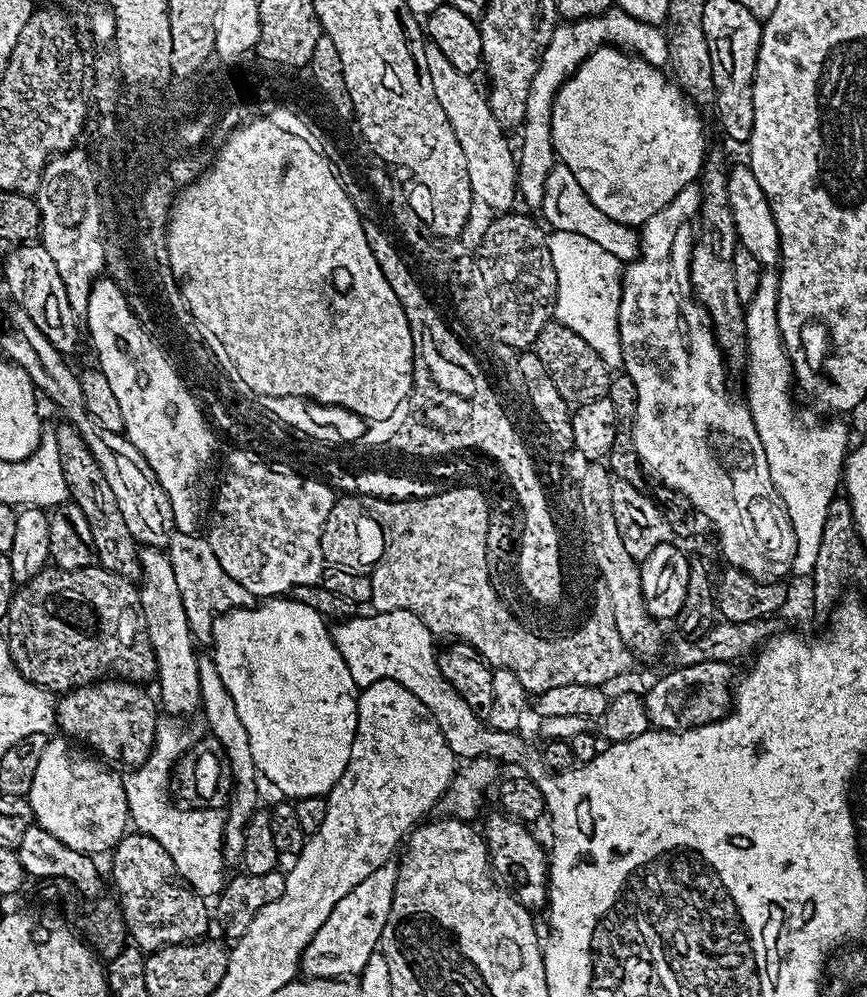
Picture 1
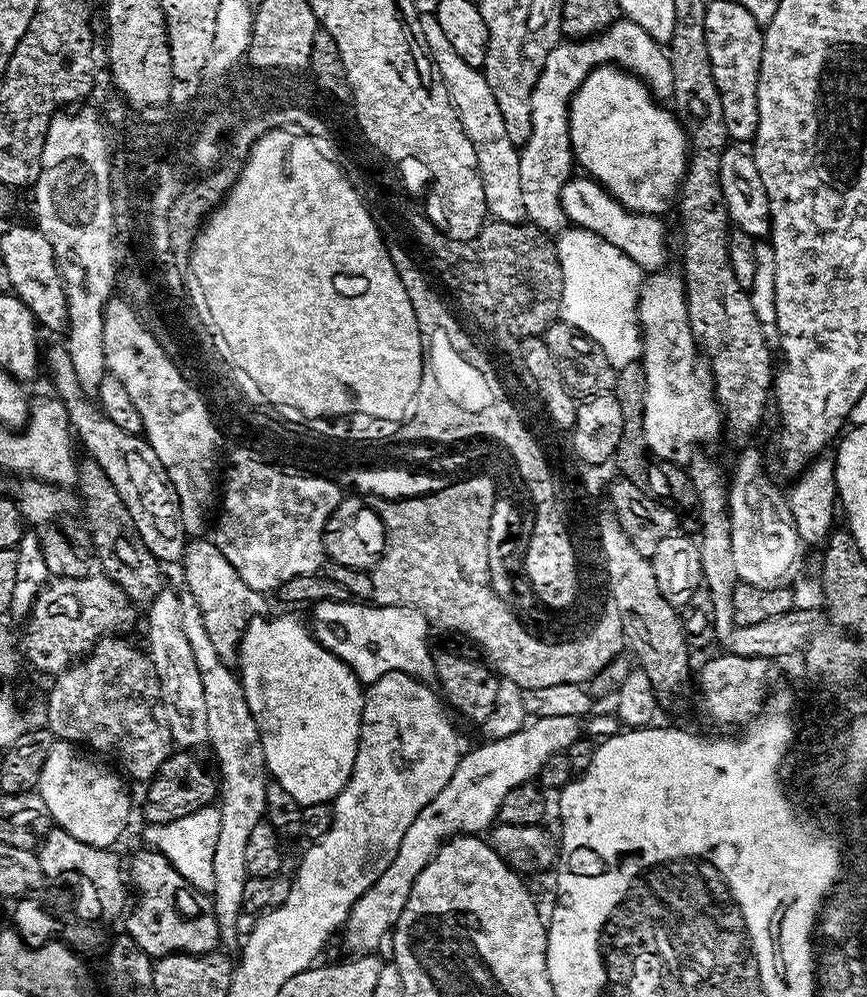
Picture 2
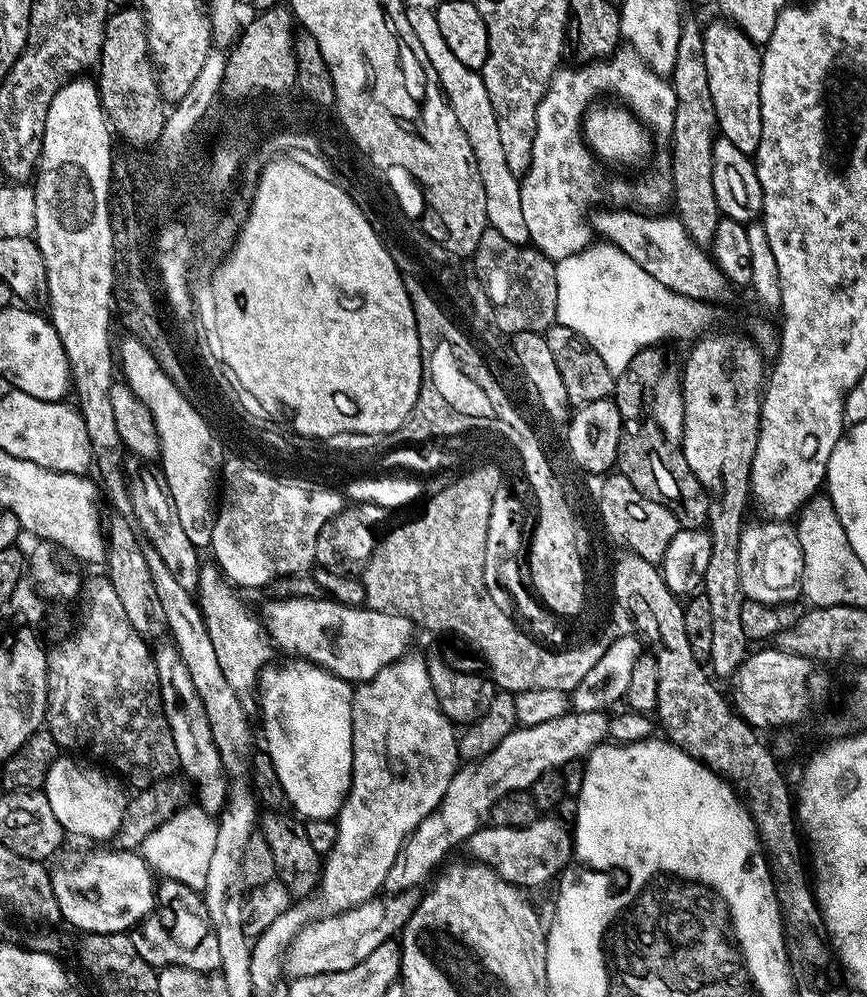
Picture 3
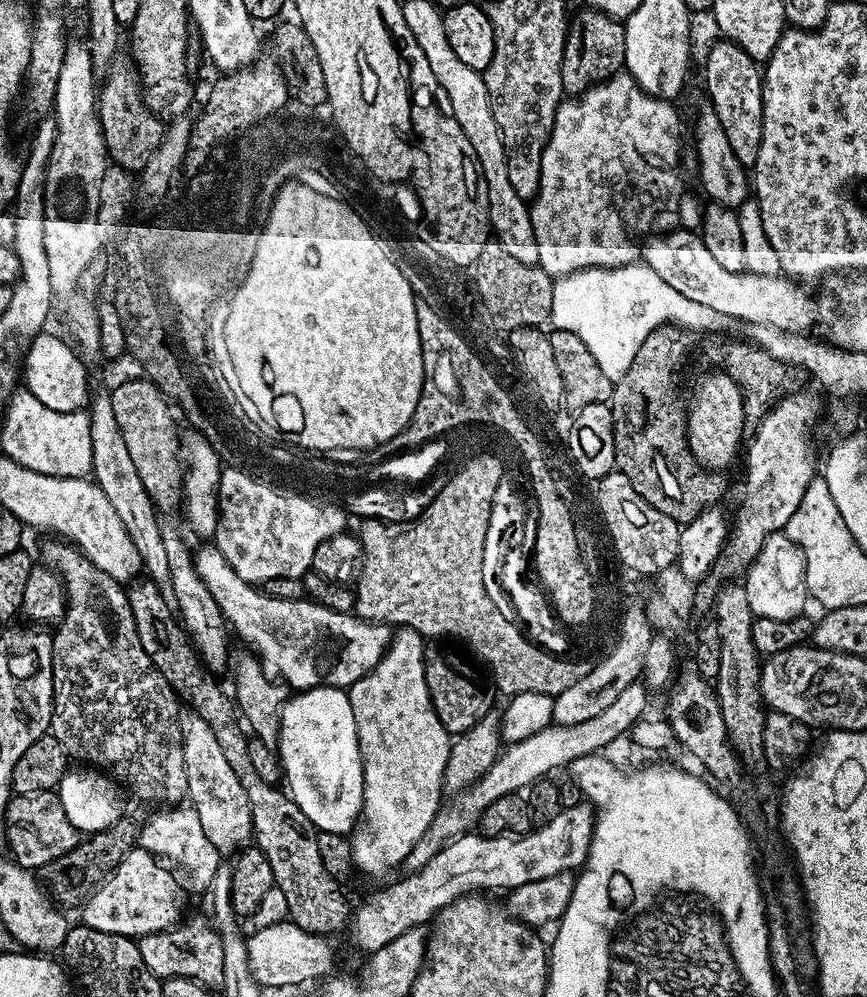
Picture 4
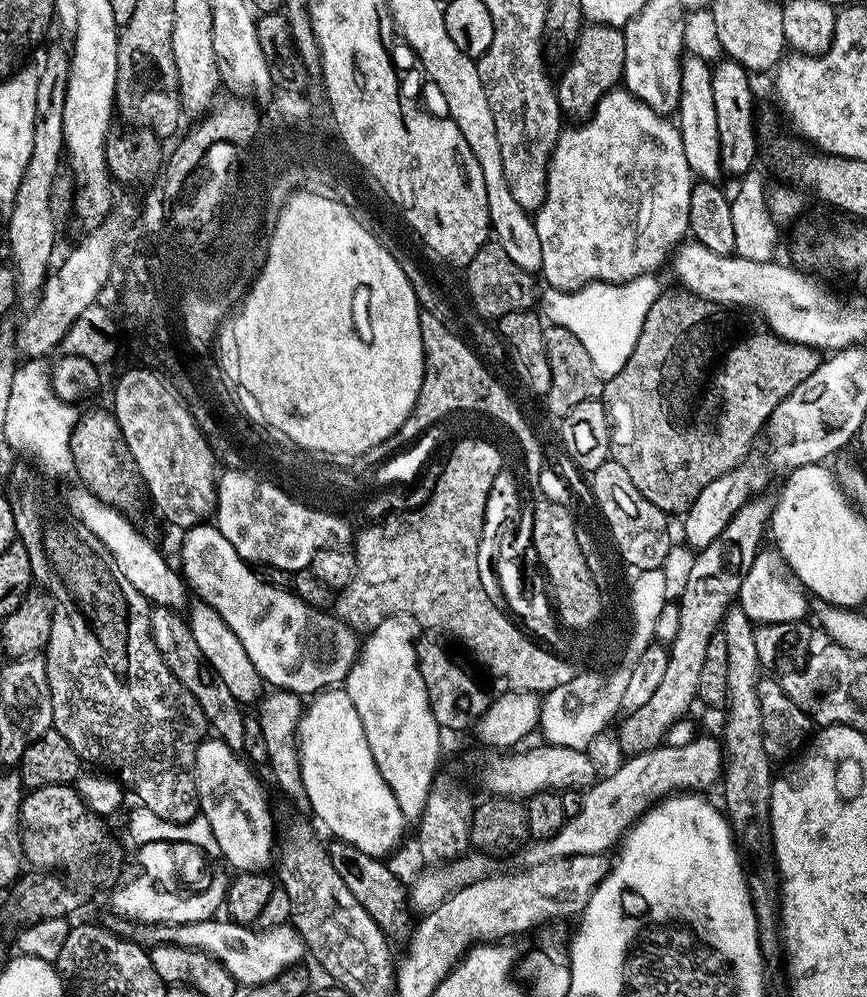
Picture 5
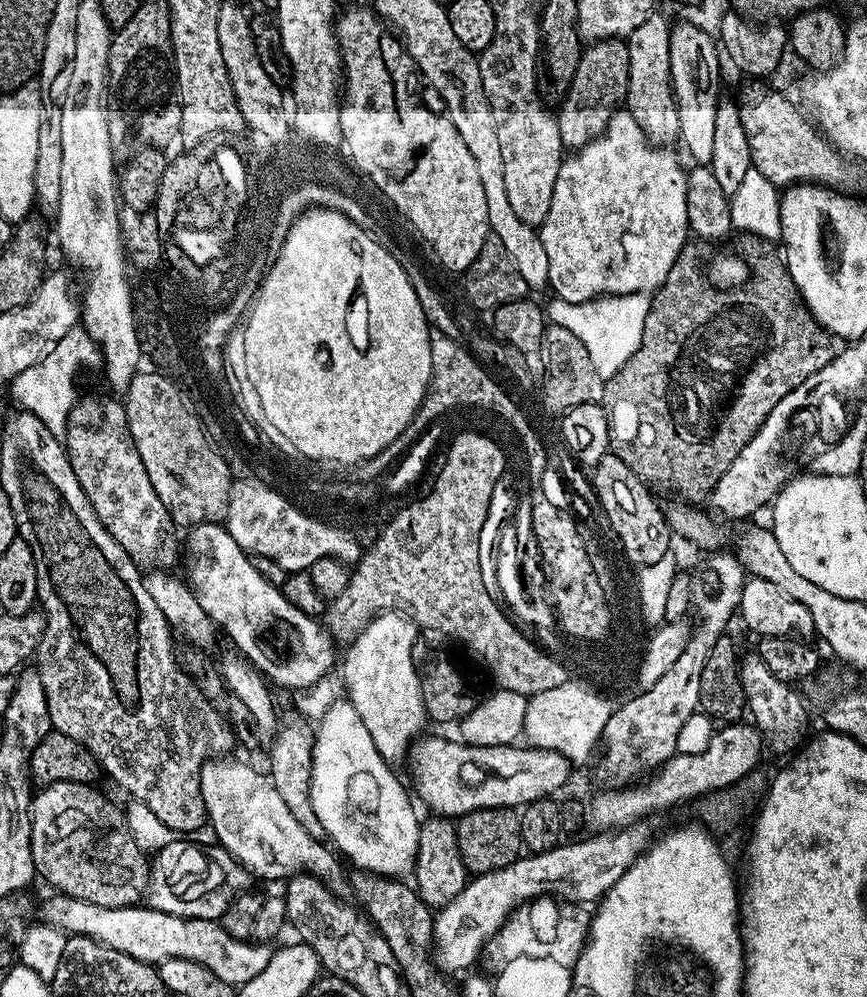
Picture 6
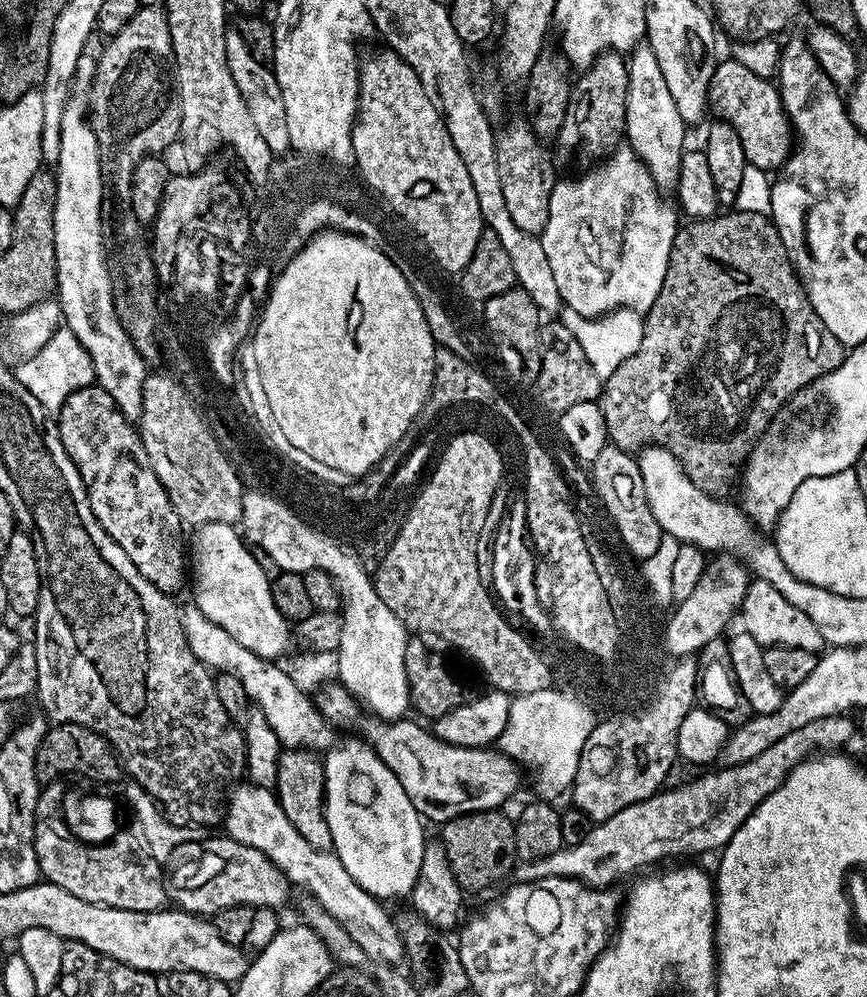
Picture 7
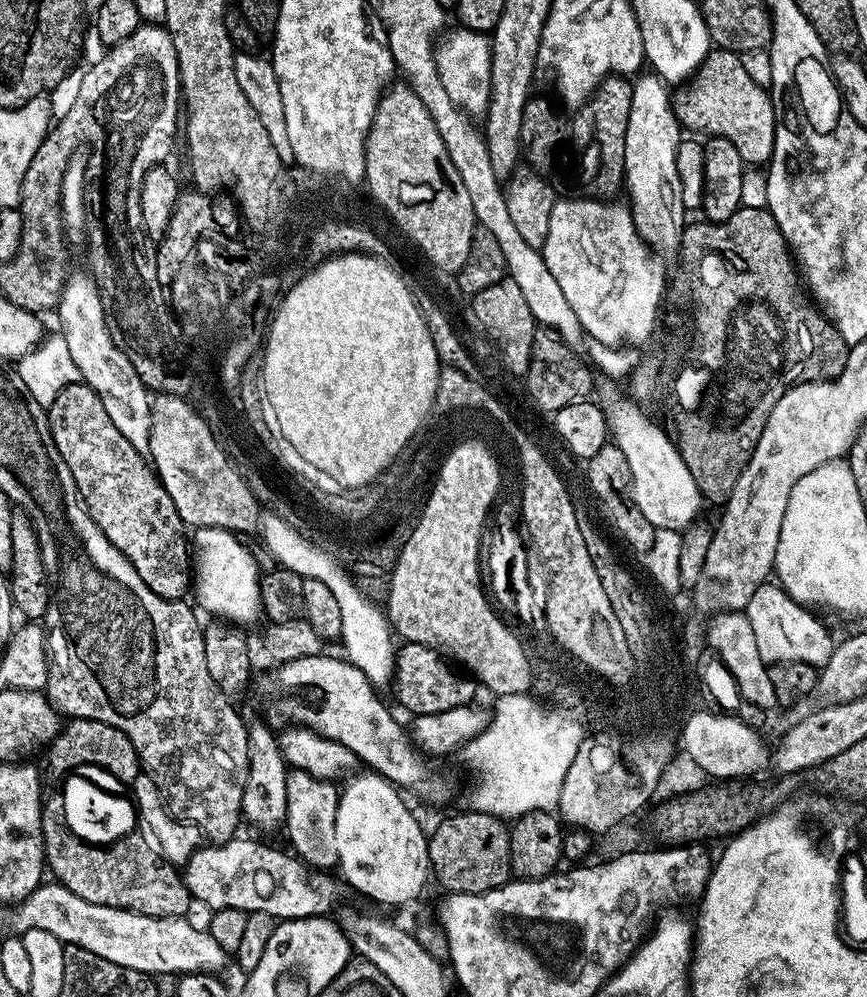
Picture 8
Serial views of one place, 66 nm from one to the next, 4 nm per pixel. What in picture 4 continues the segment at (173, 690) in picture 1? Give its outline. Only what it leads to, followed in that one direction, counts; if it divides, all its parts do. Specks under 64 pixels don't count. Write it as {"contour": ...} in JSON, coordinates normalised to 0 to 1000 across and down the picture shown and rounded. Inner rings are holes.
{"contour":[[[227,716],[218,717],[209,721],[208,730],[212,734],[216,801],[219,809],[228,816],[233,832],[238,832],[238,841],[242,841],[249,851],[262,853],[268,846],[285,848],[292,842],[292,832],[290,808],[285,803],[284,793],[279,792],[273,777],[256,756],[247,732]]]}

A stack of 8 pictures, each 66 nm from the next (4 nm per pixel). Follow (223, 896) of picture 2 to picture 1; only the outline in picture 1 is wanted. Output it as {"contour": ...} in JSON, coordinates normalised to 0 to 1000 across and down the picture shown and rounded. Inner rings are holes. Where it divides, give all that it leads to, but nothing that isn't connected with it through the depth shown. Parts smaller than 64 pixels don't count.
{"contour":[[[235,656],[231,663],[231,710],[235,714],[235,722],[245,733],[245,738],[250,742],[253,753],[257,754],[261,769],[268,773],[268,800],[263,803],[261,821],[258,824],[258,862],[263,865],[276,864],[279,849],[284,845],[283,832],[291,823],[291,817],[298,813],[295,806],[295,782],[298,775],[293,756],[288,754],[288,744],[284,736],[284,728],[279,728],[279,720],[275,720],[275,712],[270,708],[270,700],[265,700],[265,692],[256,688],[256,680],[249,671],[249,665],[243,657]]]}

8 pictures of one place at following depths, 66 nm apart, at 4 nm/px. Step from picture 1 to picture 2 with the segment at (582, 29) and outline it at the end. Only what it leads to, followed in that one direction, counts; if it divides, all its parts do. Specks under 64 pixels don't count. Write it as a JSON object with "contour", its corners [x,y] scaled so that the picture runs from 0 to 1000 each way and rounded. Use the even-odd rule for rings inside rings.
{"contour":[[[713,18],[698,32],[692,32],[689,36],[663,42],[647,42],[639,50],[634,50],[630,66],[611,98],[611,136],[599,149],[604,215],[629,235],[645,234],[653,225],[646,207],[646,192],[662,173],[660,143],[655,138],[655,105],[660,103],[660,96],[671,86],[674,79],[693,66],[709,66],[735,76],[758,101],[770,102],[775,99],[777,74],[773,70],[770,53],[745,34],[745,30],[740,30],[731,22]]]}

